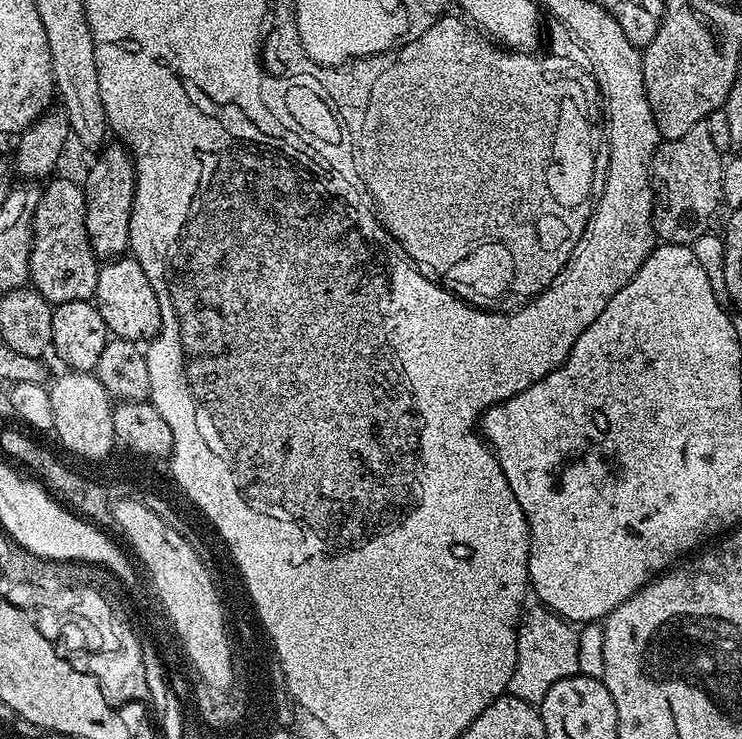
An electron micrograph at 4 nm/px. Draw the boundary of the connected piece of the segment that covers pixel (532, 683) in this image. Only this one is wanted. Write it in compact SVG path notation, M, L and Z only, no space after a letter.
M529 607L521 615L520 627L516 629L518 658L514 666L514 674L510 674L507 695L538 706L542 698L546 698L554 682L562 682L562 678L577 675L581 668L580 640L576 637L577 629L569 621L551 612L549 608L535 607Z

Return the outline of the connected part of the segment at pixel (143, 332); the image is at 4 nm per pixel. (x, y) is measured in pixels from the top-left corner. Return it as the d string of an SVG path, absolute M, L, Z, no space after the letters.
M131 255L113 258L101 267L94 303L113 337L140 342L143 336L155 338L160 335L162 310L154 286L150 286L150 278L146 278L142 266Z

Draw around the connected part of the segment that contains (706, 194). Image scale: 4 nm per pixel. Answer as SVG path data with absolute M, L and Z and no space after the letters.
M703 124L690 126L682 138L664 140L652 155L650 181L656 204L652 208L652 228L657 241L665 244L695 245L696 239L709 231L712 215L722 208L722 176L725 157L710 139Z

